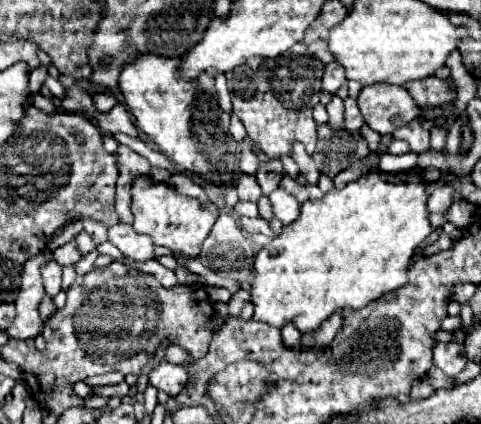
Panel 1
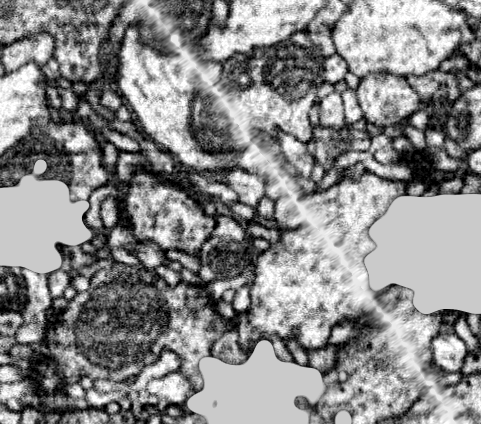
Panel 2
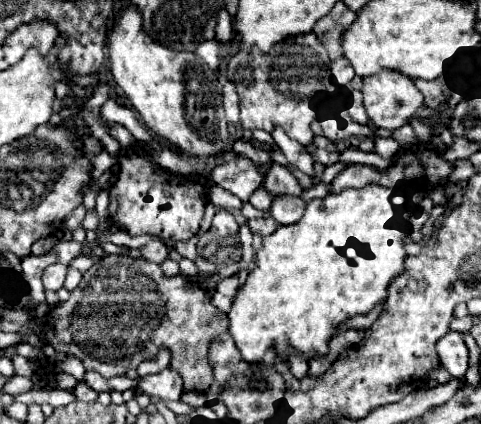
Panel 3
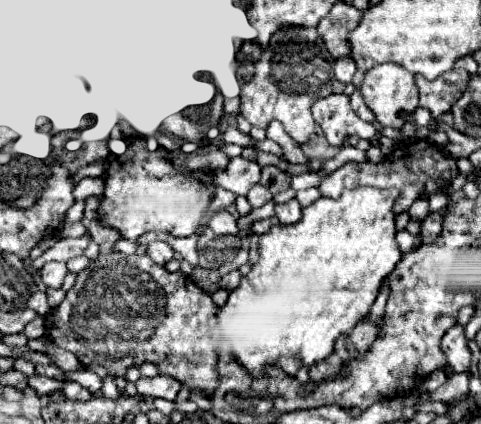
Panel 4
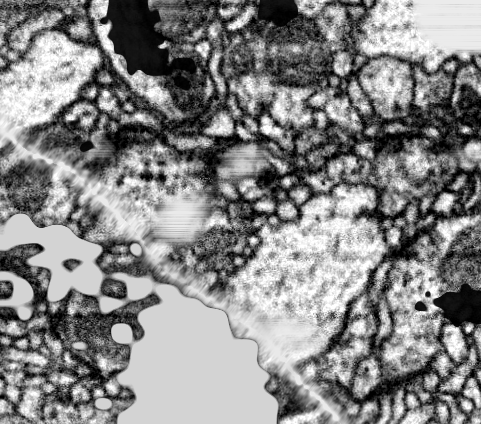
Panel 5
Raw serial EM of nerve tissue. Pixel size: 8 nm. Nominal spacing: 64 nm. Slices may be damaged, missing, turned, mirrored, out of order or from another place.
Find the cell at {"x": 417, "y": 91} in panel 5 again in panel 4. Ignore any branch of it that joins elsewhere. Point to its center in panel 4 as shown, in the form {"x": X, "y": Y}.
{"x": 439, "y": 96}

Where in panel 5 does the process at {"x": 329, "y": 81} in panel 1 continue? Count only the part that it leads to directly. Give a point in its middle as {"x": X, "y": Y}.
{"x": 343, "y": 63}

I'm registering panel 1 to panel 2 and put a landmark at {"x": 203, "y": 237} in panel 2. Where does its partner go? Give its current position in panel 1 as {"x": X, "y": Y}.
{"x": 199, "y": 232}

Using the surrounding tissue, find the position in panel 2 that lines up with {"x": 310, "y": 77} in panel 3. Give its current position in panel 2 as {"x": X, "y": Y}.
{"x": 306, "y": 72}

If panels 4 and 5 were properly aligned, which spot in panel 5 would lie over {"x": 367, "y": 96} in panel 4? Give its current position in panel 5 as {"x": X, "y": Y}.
{"x": 362, "y": 92}

